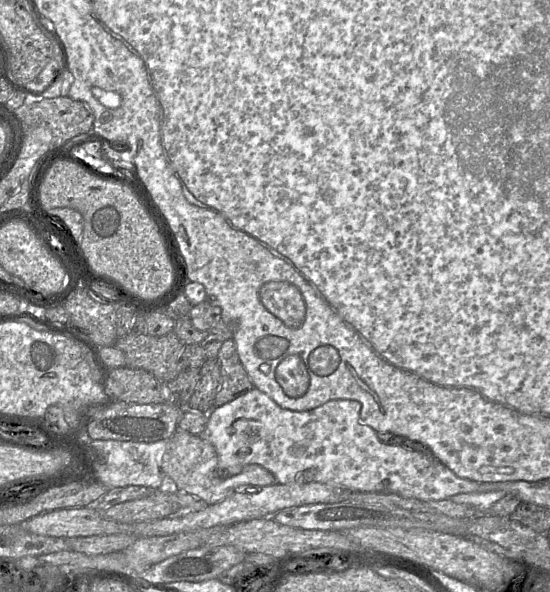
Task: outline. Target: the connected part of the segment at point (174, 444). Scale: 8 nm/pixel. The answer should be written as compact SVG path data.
M177 428L167 441L160 469L174 482L178 490L196 495L209 505L217 503L235 492L245 492L246 487L263 487L276 482L270 471L257 464L246 465L240 473L219 479L216 477L217 463L217 453L212 444L198 435Z

